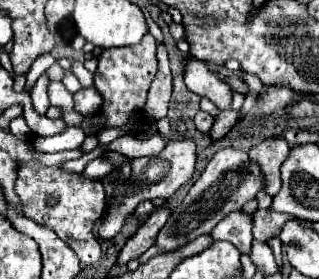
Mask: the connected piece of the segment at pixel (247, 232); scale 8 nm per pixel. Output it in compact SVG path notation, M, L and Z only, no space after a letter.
M233 211L227 215L217 227L211 231L213 239L223 239L231 241L235 247L239 247L241 253L247 253L251 249L251 223L253 223L253 213Z

